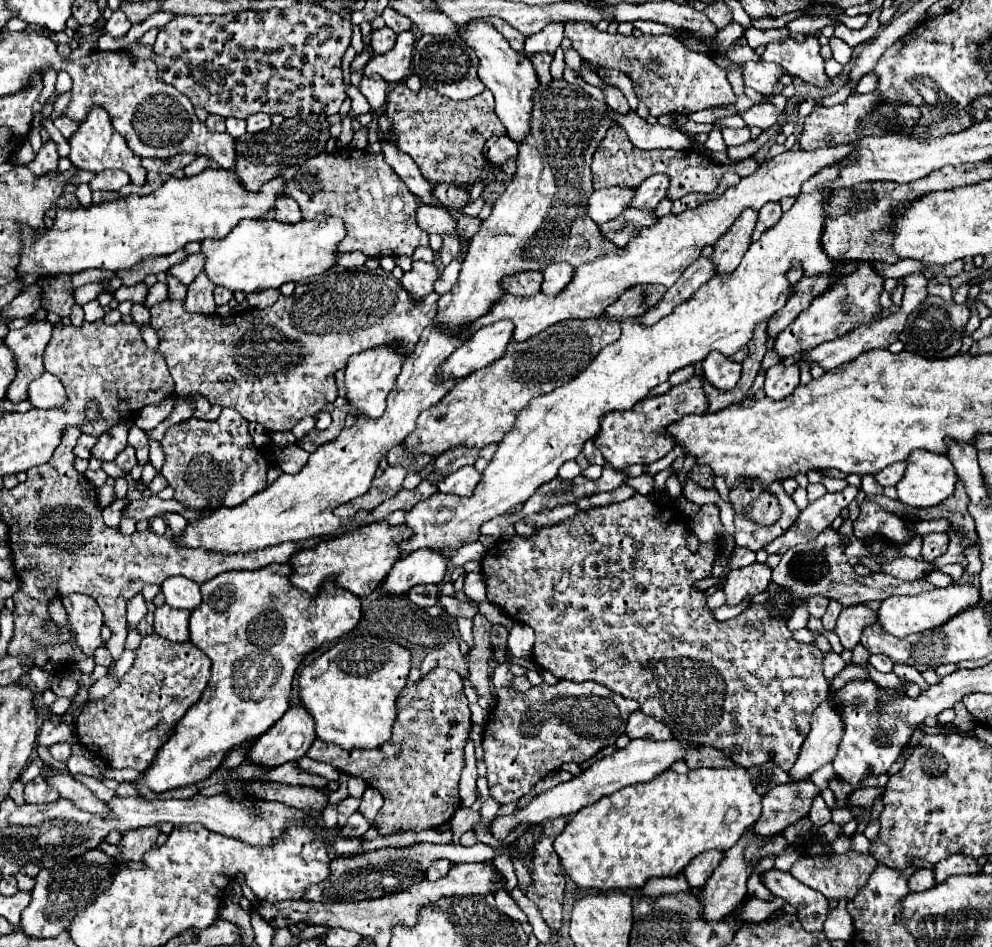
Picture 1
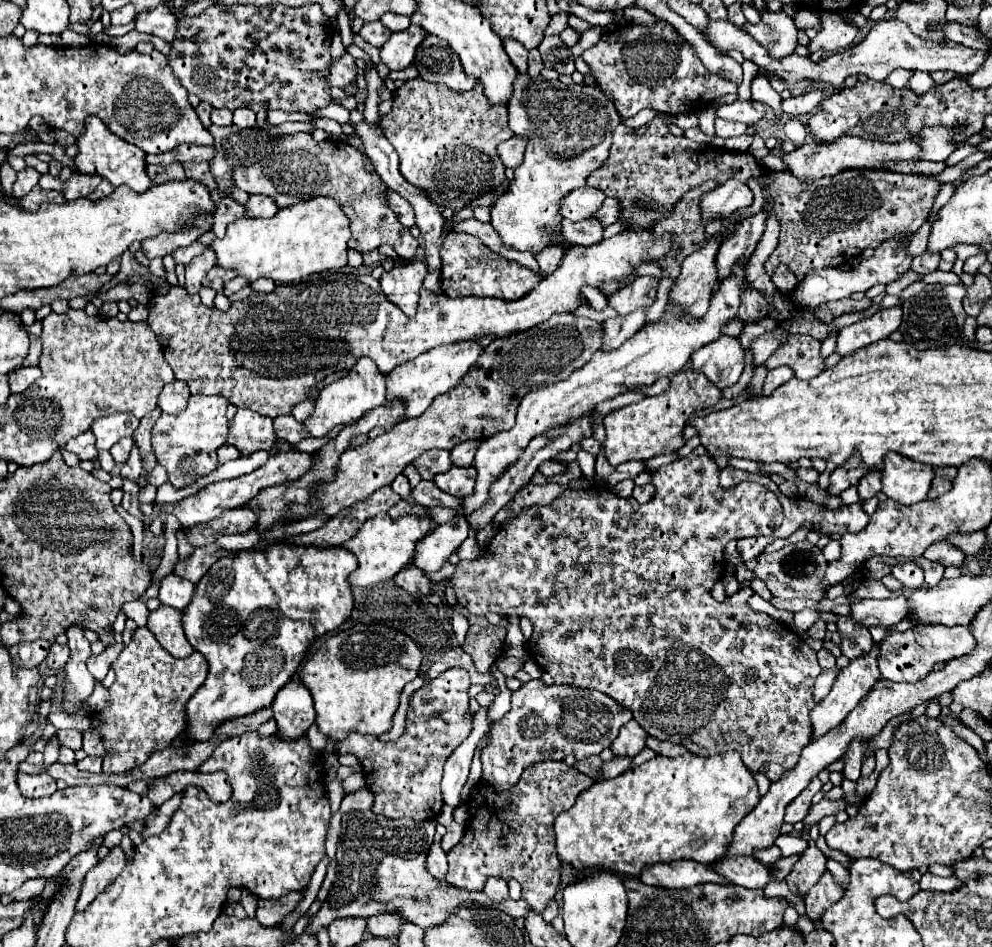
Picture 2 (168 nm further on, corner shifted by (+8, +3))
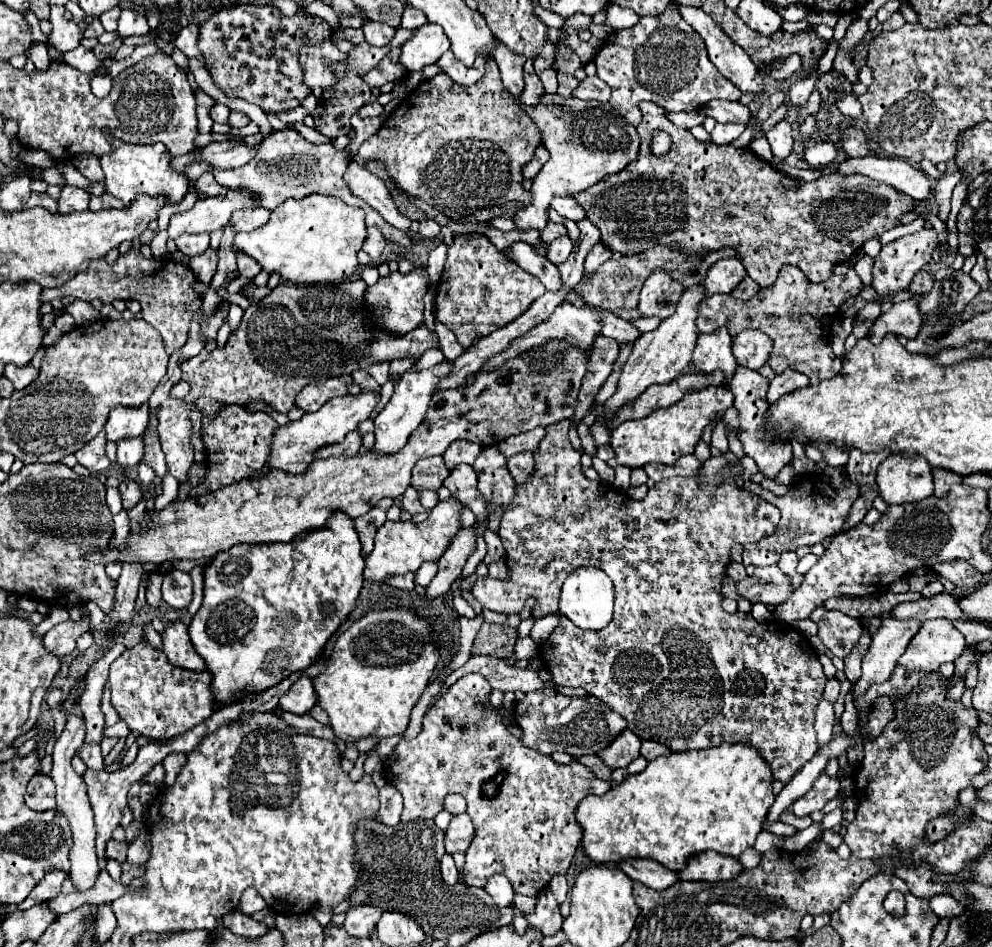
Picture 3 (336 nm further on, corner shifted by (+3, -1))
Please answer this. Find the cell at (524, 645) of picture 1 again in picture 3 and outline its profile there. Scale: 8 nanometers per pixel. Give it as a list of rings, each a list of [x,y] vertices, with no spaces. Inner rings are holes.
[[[546,615],[546,617],[542,617],[542,619],[536,619],[530,637],[534,639],[536,645],[540,645],[540,643],[544,643],[544,641],[550,637],[550,633],[552,633],[556,627],[558,627],[558,615]]]

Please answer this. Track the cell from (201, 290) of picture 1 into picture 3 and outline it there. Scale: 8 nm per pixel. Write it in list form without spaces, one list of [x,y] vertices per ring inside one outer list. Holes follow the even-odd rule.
[[[208,249],[202,255],[192,257],[190,259],[190,267],[196,273],[200,283],[210,283],[214,273],[216,273],[216,267],[218,267],[218,251],[216,249]]]

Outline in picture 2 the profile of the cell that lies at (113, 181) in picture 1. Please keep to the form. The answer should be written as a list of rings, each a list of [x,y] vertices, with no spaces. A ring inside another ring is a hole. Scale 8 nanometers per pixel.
[[[73,173],[73,177],[65,183],[65,199],[73,201],[79,197],[87,197],[103,179],[99,175],[83,175],[83,173]]]

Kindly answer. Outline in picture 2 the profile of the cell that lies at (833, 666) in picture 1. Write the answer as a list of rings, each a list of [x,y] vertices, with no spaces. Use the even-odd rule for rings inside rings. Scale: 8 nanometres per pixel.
[[[837,667],[835,669],[823,669],[821,673],[819,673],[819,677],[815,679],[815,689],[813,689],[813,697],[815,697],[815,701],[819,701],[819,699],[823,699],[829,691],[831,691],[831,685],[833,685],[833,679],[837,677]]]

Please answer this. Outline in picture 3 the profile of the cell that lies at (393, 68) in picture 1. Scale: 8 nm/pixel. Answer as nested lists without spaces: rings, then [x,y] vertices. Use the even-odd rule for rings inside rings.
[[[422,25],[416,29],[414,37],[404,43],[400,63],[408,71],[422,71],[426,65],[436,63],[450,49],[446,33],[438,25]]]

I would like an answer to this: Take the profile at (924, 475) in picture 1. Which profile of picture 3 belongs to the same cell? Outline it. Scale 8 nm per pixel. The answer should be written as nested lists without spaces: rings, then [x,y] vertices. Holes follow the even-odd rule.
[[[890,455],[880,463],[876,483],[888,505],[918,503],[932,495],[930,465],[920,455]]]

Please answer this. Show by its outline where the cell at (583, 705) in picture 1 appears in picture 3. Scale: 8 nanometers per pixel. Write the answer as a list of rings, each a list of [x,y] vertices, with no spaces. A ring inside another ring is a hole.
[[[548,687],[532,691],[522,701],[518,701],[516,721],[524,731],[522,743],[544,755],[550,755],[554,751],[564,751],[570,755],[598,753],[626,729],[626,721],[618,713],[614,713],[608,705],[604,705],[600,699],[592,695],[566,697]]]

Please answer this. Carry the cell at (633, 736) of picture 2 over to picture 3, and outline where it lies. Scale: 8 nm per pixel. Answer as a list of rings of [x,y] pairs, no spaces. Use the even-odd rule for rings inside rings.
[[[630,729],[622,731],[622,735],[618,735],[618,739],[614,739],[614,743],[606,747],[606,751],[598,753],[602,763],[608,765],[610,769],[628,767],[628,763],[638,755],[640,755],[640,739]]]

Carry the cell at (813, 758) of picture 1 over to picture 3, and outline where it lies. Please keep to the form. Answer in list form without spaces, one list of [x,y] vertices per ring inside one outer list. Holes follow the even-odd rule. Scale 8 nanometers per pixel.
[[[894,617],[882,619],[878,633],[872,637],[872,647],[862,661],[862,677],[852,685],[854,699],[862,697],[870,685],[884,683],[892,675],[898,657],[906,651],[910,639],[918,633],[920,625],[922,623],[914,619],[908,621],[900,621]]]

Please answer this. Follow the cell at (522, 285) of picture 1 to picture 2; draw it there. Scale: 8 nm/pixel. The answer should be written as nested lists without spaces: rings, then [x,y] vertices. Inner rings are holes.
[[[449,233],[443,249],[441,249],[441,289],[447,297],[465,297],[465,295],[479,295],[479,297],[499,297],[499,299],[519,299],[527,295],[527,291],[535,289],[541,277],[519,263],[509,259],[501,259],[501,255],[493,253],[485,247],[477,237],[467,233]]]

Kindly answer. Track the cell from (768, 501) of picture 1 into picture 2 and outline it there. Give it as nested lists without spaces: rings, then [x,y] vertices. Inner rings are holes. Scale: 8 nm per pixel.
[[[687,455],[683,459],[677,459],[653,473],[653,485],[655,485],[655,497],[639,505],[633,497],[621,499],[611,493],[607,487],[589,487],[587,491],[575,491],[567,489],[561,497],[555,499],[555,503],[547,507],[531,507],[521,511],[515,519],[507,521],[499,533],[491,539],[485,553],[479,559],[473,561],[459,561],[457,571],[451,577],[455,595],[459,603],[475,615],[485,615],[489,611],[499,615],[523,615],[533,623],[533,635],[529,639],[529,653],[531,659],[547,671],[557,685],[575,685],[575,687],[589,687],[597,689],[617,703],[631,709],[633,719],[655,739],[671,741],[677,745],[685,745],[691,753],[697,753],[701,757],[715,757],[729,751],[739,751],[743,765],[749,771],[759,771],[771,781],[777,781],[783,777],[785,771],[789,771],[797,759],[801,749],[811,739],[811,721],[809,711],[815,705],[813,701],[813,683],[815,677],[821,673],[821,667],[817,663],[815,651],[799,637],[795,631],[787,629],[773,617],[765,613],[757,613],[749,607],[749,597],[753,595],[753,589],[747,587],[749,593],[739,591],[727,601],[719,603],[711,597],[711,587],[717,579],[721,579],[721,565],[723,565],[723,549],[729,539],[741,539],[741,537],[759,537],[759,535],[771,535],[783,521],[783,509],[773,491],[759,483],[743,481],[737,487],[721,489],[719,485],[719,467],[711,455]]]

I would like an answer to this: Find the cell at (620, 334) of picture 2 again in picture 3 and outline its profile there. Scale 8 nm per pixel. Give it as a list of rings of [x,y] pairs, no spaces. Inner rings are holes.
[[[600,335],[594,341],[594,347],[588,357],[588,369],[584,375],[584,383],[582,383],[582,389],[578,395],[576,413],[572,417],[574,423],[580,423],[586,417],[586,413],[590,411],[590,407],[594,405],[594,399],[596,399],[600,387],[606,383],[608,375],[612,373],[612,365],[618,357],[618,349],[620,349],[620,345],[614,339]]]

